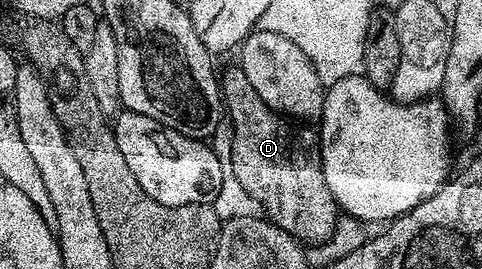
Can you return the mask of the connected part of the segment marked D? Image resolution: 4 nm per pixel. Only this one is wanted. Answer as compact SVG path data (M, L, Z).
M243 74L223 77L222 104L232 126L230 172L236 175L241 190L271 223L301 245L330 239L336 232L338 209L330 186L326 186L319 135L308 126L299 128L299 123L289 122L268 106Z

